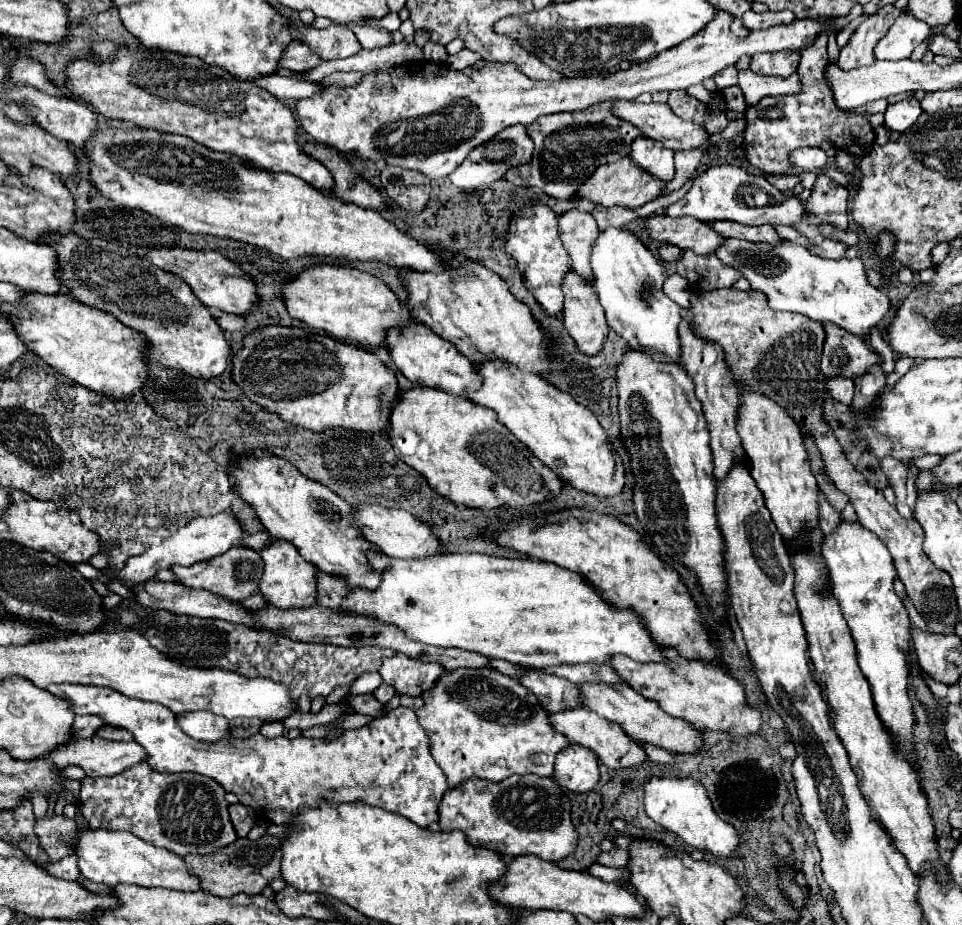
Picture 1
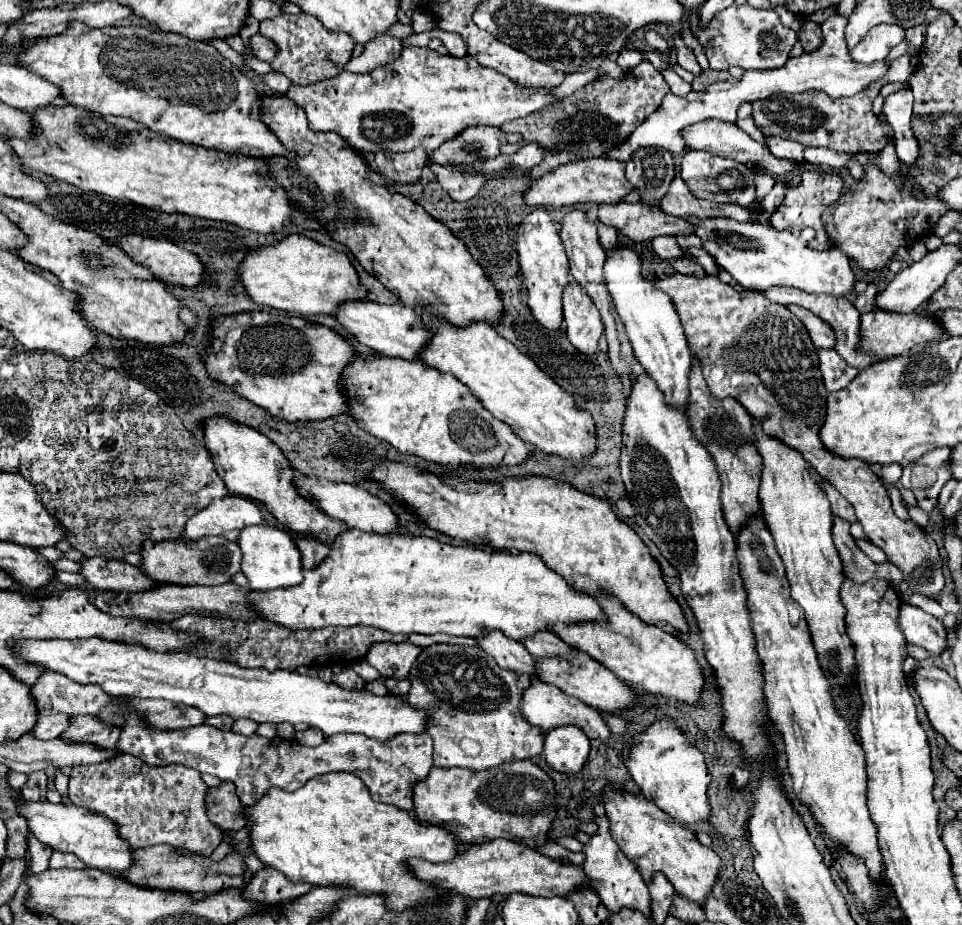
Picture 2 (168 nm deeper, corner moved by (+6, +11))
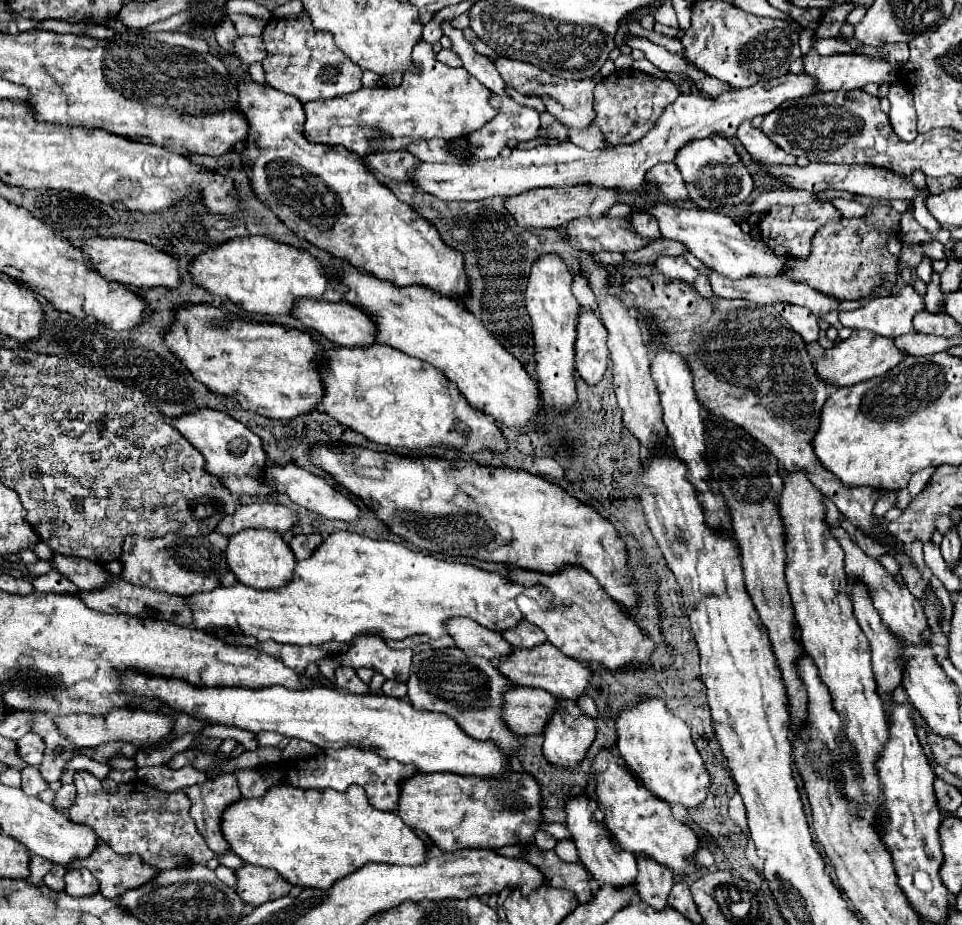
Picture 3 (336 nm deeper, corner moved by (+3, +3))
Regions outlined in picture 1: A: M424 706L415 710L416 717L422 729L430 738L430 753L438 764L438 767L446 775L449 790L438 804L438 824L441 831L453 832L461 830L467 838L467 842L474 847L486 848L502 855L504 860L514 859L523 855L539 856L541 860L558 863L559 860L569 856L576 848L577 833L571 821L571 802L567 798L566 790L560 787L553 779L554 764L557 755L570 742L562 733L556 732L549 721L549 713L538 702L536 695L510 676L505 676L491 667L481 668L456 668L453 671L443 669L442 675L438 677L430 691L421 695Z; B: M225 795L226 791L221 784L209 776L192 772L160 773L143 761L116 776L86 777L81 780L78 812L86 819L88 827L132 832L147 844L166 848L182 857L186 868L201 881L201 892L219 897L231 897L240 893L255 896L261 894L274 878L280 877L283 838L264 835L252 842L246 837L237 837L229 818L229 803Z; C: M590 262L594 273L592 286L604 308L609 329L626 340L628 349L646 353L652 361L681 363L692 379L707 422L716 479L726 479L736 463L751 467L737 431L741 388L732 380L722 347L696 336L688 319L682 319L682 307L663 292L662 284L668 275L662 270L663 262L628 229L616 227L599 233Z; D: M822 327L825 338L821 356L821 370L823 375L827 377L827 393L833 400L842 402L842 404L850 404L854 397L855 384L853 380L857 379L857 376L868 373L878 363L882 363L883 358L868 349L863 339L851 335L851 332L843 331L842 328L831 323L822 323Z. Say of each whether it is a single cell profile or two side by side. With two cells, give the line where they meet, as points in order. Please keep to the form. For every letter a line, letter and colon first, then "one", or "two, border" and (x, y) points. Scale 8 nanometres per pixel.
A: two, border (552, 777), (535, 773), (514, 773), (500, 781), (491, 781), (474, 776), (449, 788)
B: two, border (237, 839), (208, 854), (191, 853), (182, 857)
C: two, border (683, 319), (677, 327), (681, 346), (681, 362)
D: two, border (827, 377), (840, 374), (852, 380)

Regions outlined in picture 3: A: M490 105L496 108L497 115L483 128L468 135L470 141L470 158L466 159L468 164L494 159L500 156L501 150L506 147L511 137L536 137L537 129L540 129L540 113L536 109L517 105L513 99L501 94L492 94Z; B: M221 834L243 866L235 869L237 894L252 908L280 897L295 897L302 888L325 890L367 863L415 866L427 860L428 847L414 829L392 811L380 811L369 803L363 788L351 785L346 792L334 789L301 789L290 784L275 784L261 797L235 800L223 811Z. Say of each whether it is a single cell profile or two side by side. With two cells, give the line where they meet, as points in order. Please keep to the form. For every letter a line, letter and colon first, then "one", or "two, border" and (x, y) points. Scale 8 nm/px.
A: one
B: two, border (243, 864), (248, 863), (272, 868), (284, 880), (302, 887)

